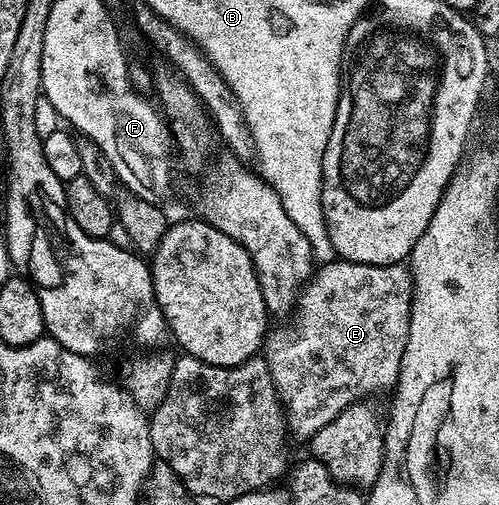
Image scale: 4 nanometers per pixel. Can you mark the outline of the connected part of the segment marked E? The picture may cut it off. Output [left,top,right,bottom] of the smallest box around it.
[263,259,413,437]

